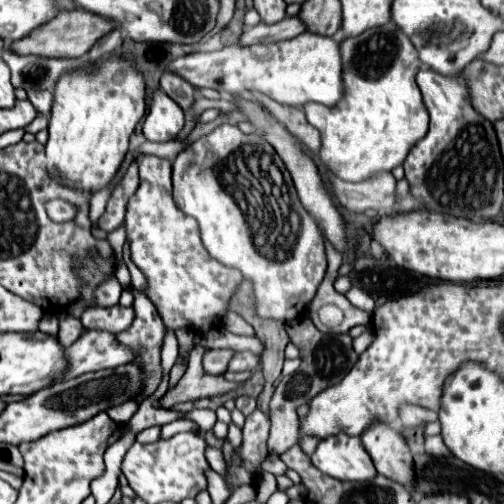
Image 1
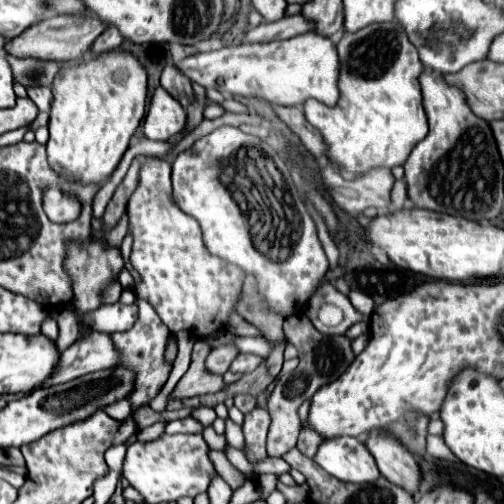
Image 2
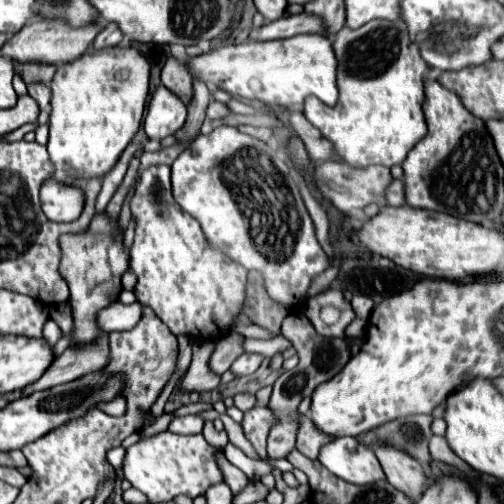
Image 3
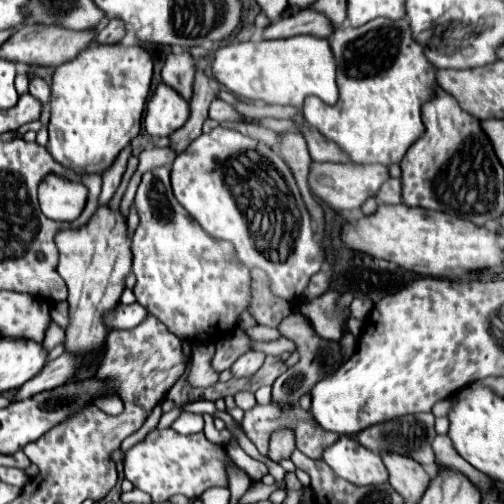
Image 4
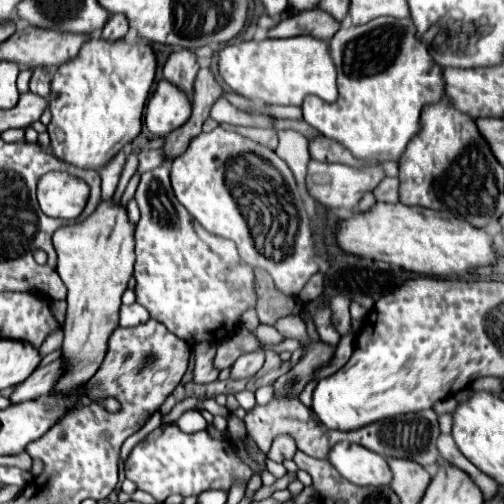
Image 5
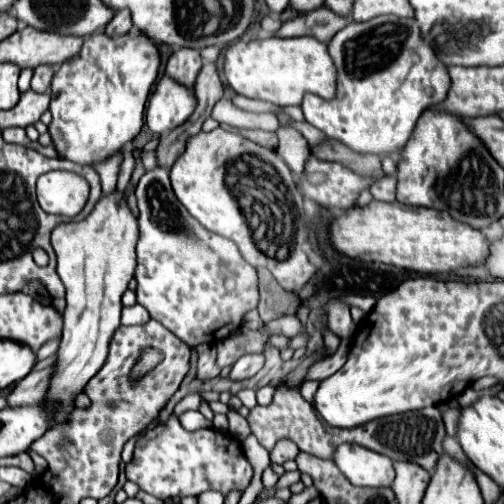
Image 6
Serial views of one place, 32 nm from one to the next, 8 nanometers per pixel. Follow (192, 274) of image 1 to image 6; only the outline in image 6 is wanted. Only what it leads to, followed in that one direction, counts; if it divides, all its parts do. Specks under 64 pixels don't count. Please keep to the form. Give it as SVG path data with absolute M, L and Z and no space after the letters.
M166 168L150 170L140 178L136 200L140 210L140 240L136 246L138 304L190 348L228 338L240 328L244 314L258 306L256 268L242 260L232 240L208 232L178 202Z

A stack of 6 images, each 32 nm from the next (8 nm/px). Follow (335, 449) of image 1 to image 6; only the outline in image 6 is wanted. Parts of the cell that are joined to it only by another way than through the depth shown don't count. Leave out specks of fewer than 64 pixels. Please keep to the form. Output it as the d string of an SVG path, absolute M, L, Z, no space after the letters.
M356 444L338 446L334 462L354 486L390 486L396 476L388 456Z

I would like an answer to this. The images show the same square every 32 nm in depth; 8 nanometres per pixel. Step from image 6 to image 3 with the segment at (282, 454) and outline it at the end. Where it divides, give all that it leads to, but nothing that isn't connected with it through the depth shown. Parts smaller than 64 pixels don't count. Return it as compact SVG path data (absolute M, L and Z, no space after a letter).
M290 314L284 318L282 336L286 336L294 344L294 348L300 356L300 362L294 370L288 370L286 376L284 374L279 376L273 385L268 406L276 412L278 424L270 430L267 439L267 454L270 460L286 458L288 452L294 450L298 431L298 404L300 404L300 400L304 396L310 396L318 384L336 376L340 372L340 368L344 368L346 362L350 360L348 344L344 338L318 336L318 332L310 324L310 320L302 314Z

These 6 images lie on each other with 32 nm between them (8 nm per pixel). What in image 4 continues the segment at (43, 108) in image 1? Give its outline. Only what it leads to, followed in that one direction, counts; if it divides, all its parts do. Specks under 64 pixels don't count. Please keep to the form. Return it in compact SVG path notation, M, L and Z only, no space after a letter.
M30 80L30 94L36 96L44 106L48 106L48 100L50 100L50 84L46 80Z

